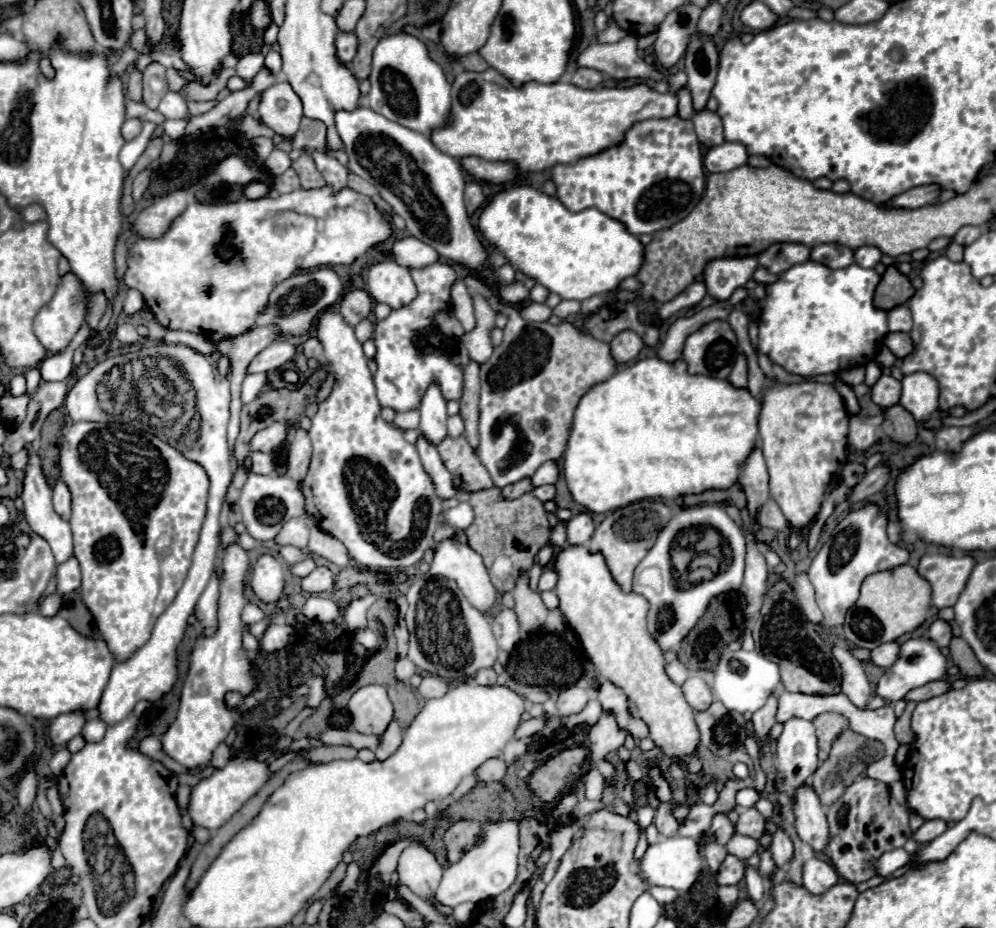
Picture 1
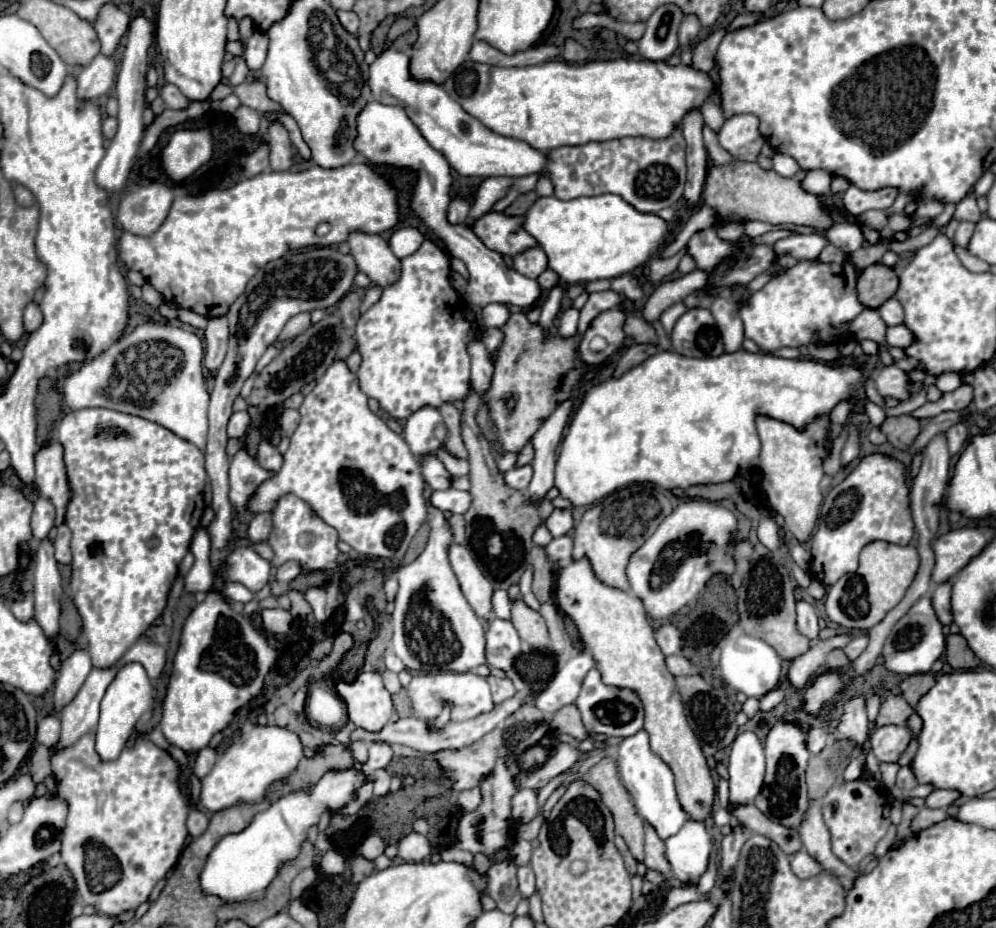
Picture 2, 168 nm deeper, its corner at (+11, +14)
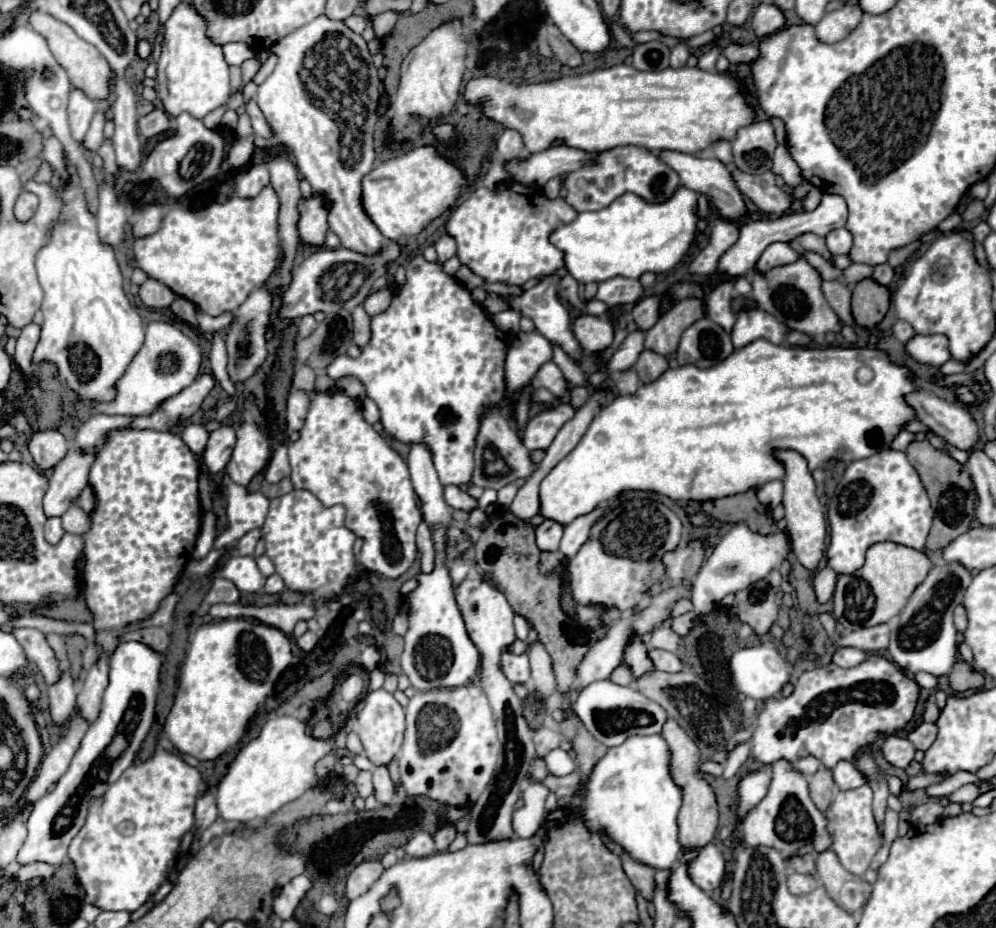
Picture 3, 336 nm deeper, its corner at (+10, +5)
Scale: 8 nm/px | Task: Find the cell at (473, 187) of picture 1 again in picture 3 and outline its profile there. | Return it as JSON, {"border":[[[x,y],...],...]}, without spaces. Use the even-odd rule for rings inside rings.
{"border":[[[442,234],[440,240],[436,242],[436,252],[438,252],[438,262],[444,262],[456,254],[456,242],[450,238],[450,234]]]}

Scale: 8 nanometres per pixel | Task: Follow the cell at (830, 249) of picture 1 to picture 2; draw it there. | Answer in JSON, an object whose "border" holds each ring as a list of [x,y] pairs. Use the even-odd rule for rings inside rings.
{"border":[[[799,233],[799,235],[791,235],[785,239],[779,239],[773,245],[773,253],[777,257],[781,255],[791,255],[795,259],[815,259],[821,249],[825,247],[825,237],[817,235],[817,233]]]}

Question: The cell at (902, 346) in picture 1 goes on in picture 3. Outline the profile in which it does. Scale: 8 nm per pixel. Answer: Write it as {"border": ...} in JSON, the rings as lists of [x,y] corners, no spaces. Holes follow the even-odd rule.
{"border":[[[934,334],[934,336],[914,336],[910,338],[910,342],[906,342],[906,354],[920,362],[920,364],[928,364],[928,366],[942,366],[948,358],[948,340],[946,336]]]}

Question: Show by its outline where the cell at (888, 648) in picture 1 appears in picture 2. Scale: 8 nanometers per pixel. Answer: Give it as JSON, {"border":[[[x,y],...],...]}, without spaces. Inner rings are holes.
{"border":[[[861,635],[861,637],[855,637],[853,641],[849,641],[849,645],[845,645],[843,653],[847,655],[849,663],[853,663],[853,661],[855,661],[863,651],[865,651],[865,647],[867,647],[867,637]]]}

